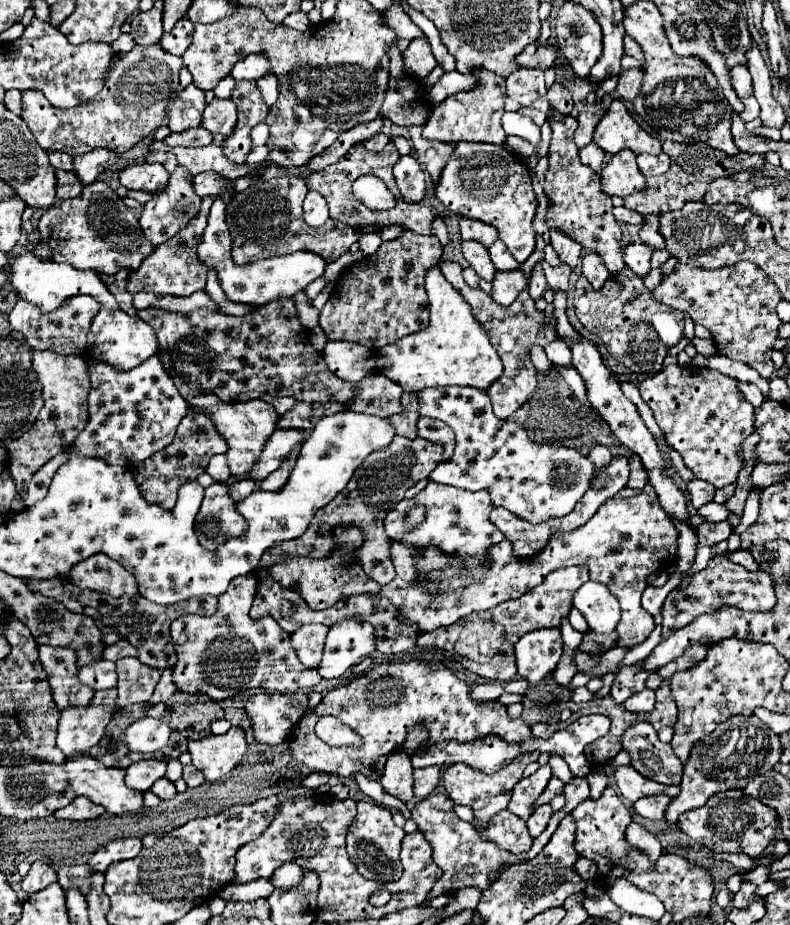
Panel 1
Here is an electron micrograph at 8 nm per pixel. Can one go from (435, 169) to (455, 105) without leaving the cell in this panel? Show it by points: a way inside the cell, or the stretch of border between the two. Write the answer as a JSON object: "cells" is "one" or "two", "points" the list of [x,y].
{"cells":"two","points":[[423,125],[422,136],[426,140],[435,140],[438,142],[447,142],[450,144],[455,144]]}

